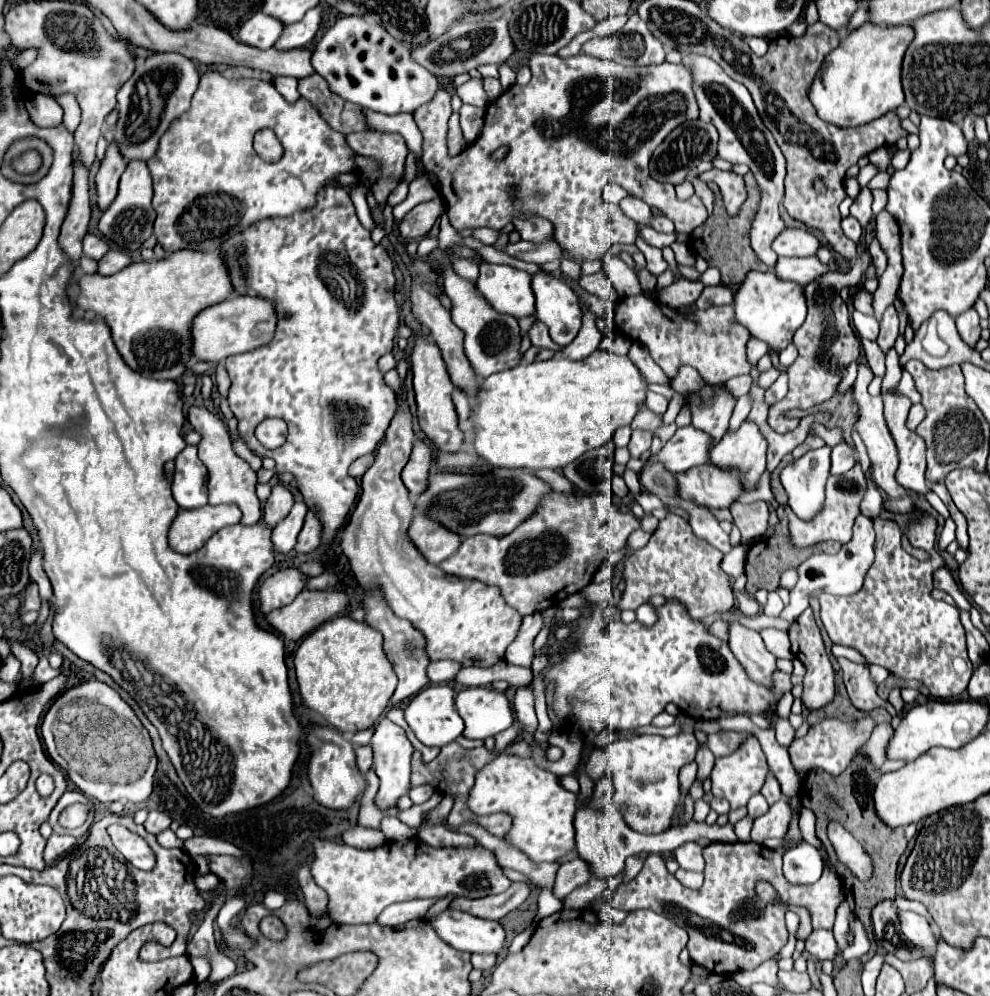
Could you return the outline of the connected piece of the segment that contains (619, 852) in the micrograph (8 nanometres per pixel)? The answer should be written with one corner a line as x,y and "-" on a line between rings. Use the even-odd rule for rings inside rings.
592,797
582,801
582,807
576,811
574,817
574,827
576,827
576,849
578,855
582,859
586,859
592,869
594,869
594,877
608,877
608,875
618,875
624,869
624,859
630,855
636,855
640,851
648,851
648,853
672,853
676,847
688,843
688,841
696,841
698,837
706,837
708,841
722,841
722,843
736,843
738,837
734,833
734,825
726,823
724,827
720,825
706,825
706,823
686,823
674,829
666,829
666,833
654,835
654,837
646,837
640,833
634,833
620,815
610,815
604,809
596,809
592,805

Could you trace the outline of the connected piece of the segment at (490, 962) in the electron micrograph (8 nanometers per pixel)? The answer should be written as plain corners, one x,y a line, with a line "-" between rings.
472,955
472,965
476,969
482,969
482,971
488,971
488,969
494,969
498,963
498,957
496,955

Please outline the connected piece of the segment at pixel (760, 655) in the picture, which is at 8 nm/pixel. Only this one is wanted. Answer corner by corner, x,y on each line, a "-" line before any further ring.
734,619
724,621
728,623
728,645
734,657
742,663
742,667
754,681
770,685
770,675
776,669
776,657
766,651
758,631
752,631

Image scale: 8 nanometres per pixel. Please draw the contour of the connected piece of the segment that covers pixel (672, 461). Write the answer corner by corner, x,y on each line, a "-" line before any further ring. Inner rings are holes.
688,425
678,429
676,435
648,461
660,461
668,471
682,473
688,471
690,467
708,463
712,447
714,439
708,433

